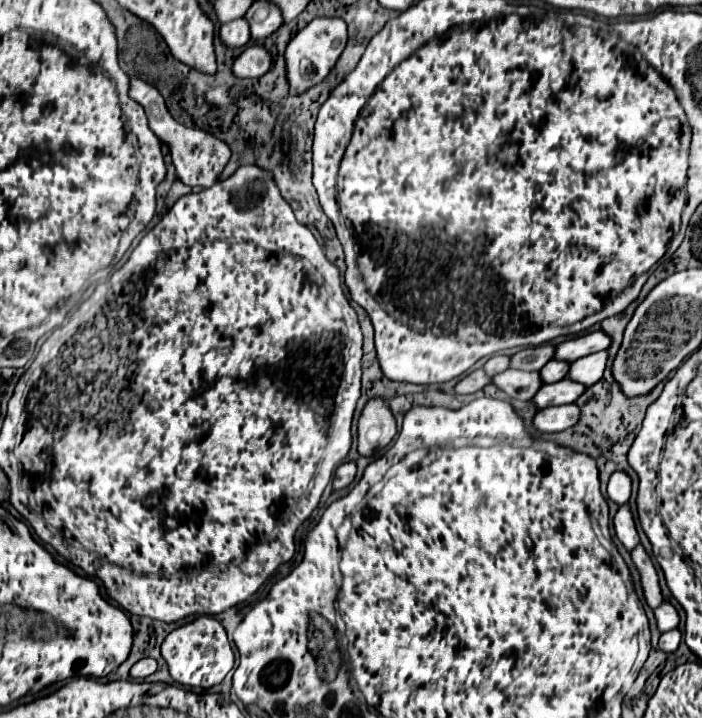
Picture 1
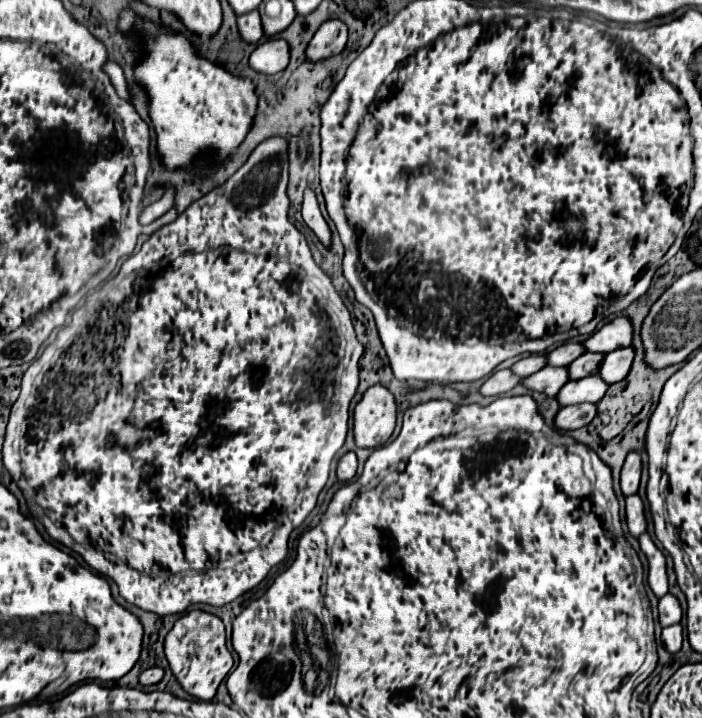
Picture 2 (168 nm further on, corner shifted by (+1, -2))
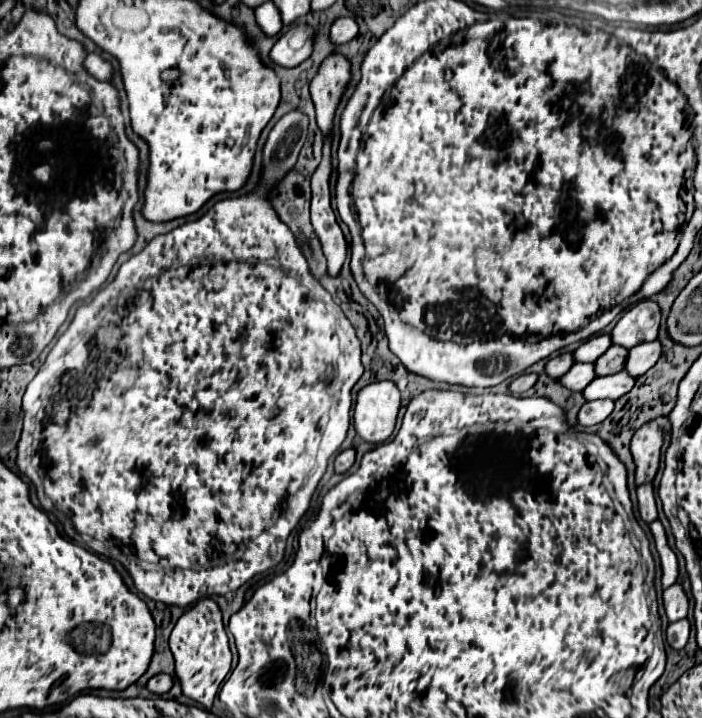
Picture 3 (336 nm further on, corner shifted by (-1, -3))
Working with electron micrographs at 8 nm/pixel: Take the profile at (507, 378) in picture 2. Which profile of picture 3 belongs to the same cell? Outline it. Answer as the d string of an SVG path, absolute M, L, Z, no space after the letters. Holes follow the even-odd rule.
M524 373L524 375L518 375L514 377L510 383L508 383L508 391L514 393L514 395L520 395L524 391L528 391L534 383L536 383L538 375L536 373Z

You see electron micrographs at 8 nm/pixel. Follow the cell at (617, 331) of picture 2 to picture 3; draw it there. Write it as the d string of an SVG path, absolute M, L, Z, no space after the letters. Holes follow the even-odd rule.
M640 301L622 315L610 333L612 345L632 349L638 343L654 341L660 327L660 309L654 301Z

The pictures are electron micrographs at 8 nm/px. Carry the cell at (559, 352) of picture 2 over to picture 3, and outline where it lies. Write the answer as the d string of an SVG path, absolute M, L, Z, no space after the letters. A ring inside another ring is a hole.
M596 335L596 337L584 341L584 343L572 353L572 357L574 357L574 361L578 361L578 363L594 363L610 345L612 345L612 343L610 343L610 335Z

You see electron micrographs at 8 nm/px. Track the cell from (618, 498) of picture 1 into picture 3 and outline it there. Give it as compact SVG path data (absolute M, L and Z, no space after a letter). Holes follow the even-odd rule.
M658 423L644 425L644 429L638 429L638 433L634 433L630 451L636 465L636 473L634 473L636 485L654 479L660 463L660 447L662 447L662 433L658 429Z

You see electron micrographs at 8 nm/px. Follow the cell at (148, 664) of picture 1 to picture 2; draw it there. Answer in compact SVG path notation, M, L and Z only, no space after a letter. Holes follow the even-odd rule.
M148 668L140 674L140 684L142 686L152 686L158 684L164 678L164 670L162 668Z

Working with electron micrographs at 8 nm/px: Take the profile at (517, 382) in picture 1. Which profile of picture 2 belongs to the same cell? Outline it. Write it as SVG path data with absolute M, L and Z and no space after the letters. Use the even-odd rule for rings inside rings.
M546 366L540 372L536 372L534 376L522 378L522 384L526 388L546 392L546 396L556 396L566 382L568 382L568 368L554 368L554 366L550 366L550 368Z

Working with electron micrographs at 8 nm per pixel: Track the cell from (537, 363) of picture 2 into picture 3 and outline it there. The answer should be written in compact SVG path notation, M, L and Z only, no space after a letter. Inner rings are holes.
M564 353L564 355L558 355L558 357L554 357L554 359L548 359L544 371L546 371L548 377L556 379L556 377L560 377L562 373L566 373L566 369L570 369L572 363L574 363L574 361L572 361L572 355L570 355L570 353Z

